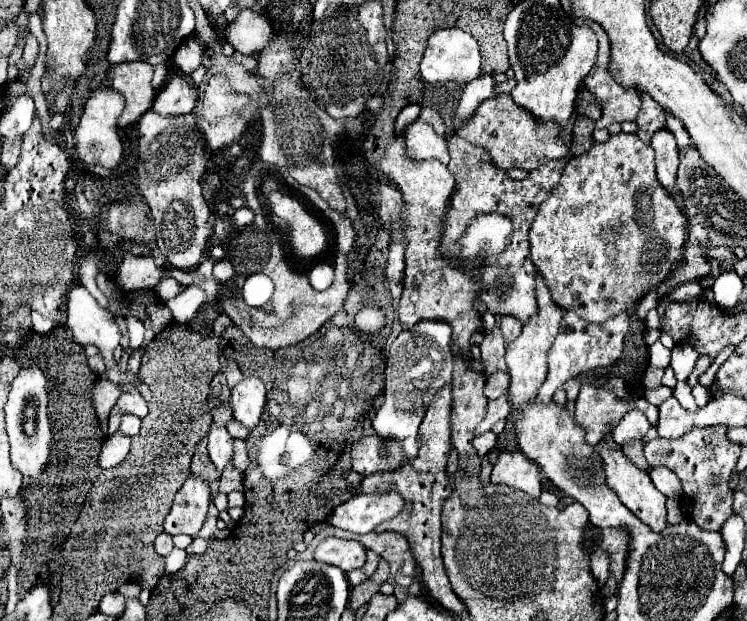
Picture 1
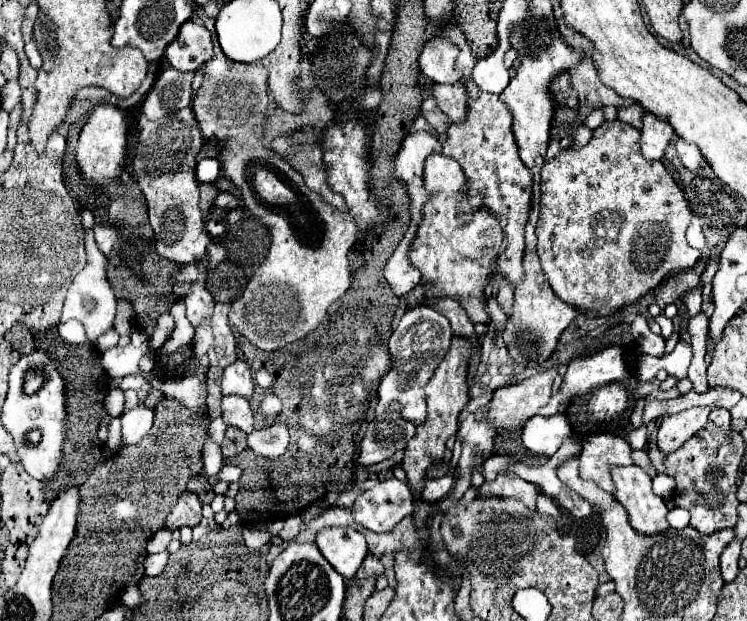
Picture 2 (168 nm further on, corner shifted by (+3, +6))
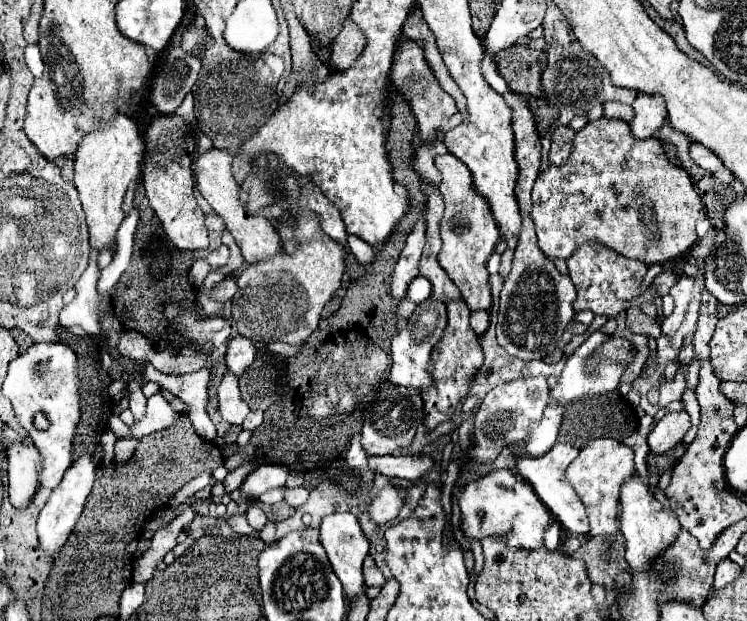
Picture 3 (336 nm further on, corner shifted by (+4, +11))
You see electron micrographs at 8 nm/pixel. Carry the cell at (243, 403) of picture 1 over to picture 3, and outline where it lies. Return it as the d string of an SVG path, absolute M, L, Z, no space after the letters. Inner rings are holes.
M239 333L235 337L229 339L229 345L227 345L227 369L241 377L247 367L253 363L255 359L255 345L247 339L247 337L241 337Z

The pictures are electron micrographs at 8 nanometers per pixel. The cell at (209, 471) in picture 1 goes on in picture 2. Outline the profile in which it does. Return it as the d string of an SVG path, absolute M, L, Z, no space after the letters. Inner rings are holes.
M200 472L194 480L190 480L190 482L188 482L188 490L196 492L204 504L210 504L210 502L212 502L212 498L214 498L212 486L210 486L208 478L206 478L202 472Z

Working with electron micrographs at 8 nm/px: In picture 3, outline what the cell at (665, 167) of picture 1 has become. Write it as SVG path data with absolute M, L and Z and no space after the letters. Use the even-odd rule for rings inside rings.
M639 93L631 107L633 107L633 111L635 111L635 117L633 117L633 121L631 121L631 131L633 131L633 135L635 135L637 139L655 137L657 131L661 129L663 121L667 119L667 107L665 107L663 97Z

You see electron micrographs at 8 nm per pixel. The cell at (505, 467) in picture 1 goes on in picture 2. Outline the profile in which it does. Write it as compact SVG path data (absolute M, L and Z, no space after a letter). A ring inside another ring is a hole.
M498 474L494 482L484 482L480 486L480 494L496 494L496 496L512 496L522 500L530 510L536 510L536 498L538 498L538 488L516 474Z

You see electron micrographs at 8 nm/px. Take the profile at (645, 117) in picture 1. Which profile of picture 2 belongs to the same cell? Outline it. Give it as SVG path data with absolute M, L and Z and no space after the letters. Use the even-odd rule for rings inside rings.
M636 102L636 104L628 106L628 108L618 108L618 120L622 120L622 122L626 122L626 124L630 124L630 126L640 130L644 112L646 110L642 110L642 106L638 106L638 102Z

